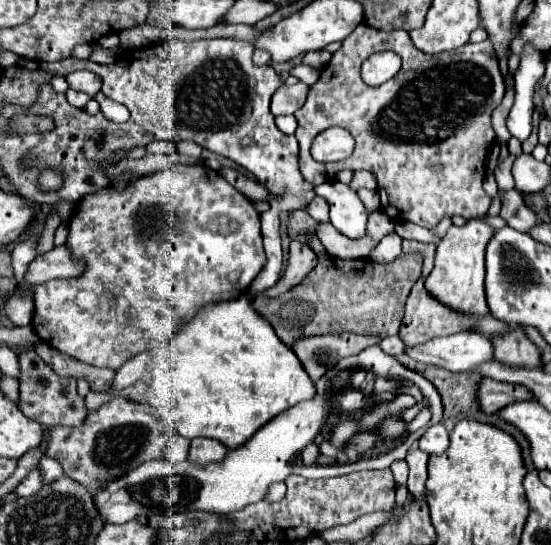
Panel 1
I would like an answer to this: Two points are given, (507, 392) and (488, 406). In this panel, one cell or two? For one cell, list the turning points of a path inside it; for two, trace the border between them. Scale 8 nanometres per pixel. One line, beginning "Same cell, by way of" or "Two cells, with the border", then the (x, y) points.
Same cell, by way of (504, 398)

